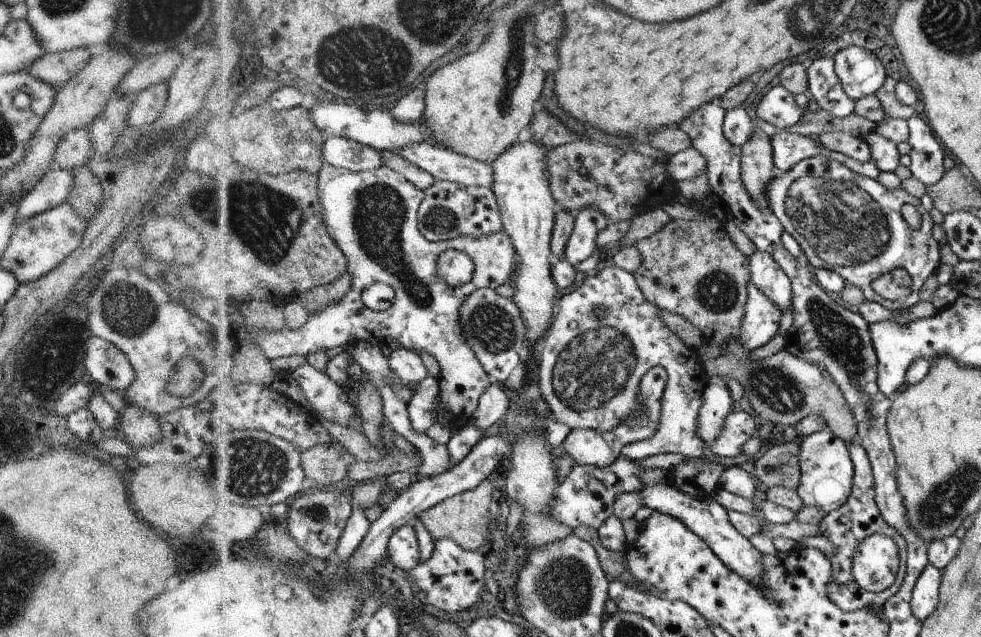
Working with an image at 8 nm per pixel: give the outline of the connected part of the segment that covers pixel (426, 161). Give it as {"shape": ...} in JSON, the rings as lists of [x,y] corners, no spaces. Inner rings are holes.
{"shape":[[[430,142],[402,148],[399,154],[439,181],[462,183],[468,187],[493,188],[494,174],[491,163],[478,162],[455,150],[440,148]]]}

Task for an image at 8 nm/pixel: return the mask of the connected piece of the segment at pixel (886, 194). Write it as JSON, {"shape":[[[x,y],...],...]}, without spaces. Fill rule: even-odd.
{"shape":[[[815,156],[806,160],[801,160],[798,164],[795,164],[790,168],[788,172],[777,173],[772,182],[768,184],[766,188],[766,197],[767,205],[770,210],[773,211],[774,215],[777,215],[778,220],[780,220],[783,230],[789,232],[792,235],[792,238],[795,238],[798,241],[798,244],[802,247],[802,250],[805,252],[806,258],[810,260],[810,264],[814,268],[824,268],[828,270],[834,270],[836,274],[842,275],[842,278],[846,279],[847,284],[854,285],[863,292],[863,295],[868,301],[878,301],[884,308],[888,310],[908,310],[908,308],[914,306],[918,300],[920,300],[920,288],[924,286],[926,278],[932,276],[932,274],[938,274],[938,270],[942,270],[942,252],[940,248],[944,243],[941,234],[941,228],[938,225],[935,225],[934,218],[931,217],[930,212],[926,212],[926,208],[922,206],[921,199],[912,196],[909,192],[906,192],[902,187],[896,190],[888,190],[886,186],[882,186],[882,183],[878,182],[876,179],[868,178],[866,175],[857,174],[857,171],[850,170],[850,167],[844,166],[837,159],[830,159],[825,156]],[[904,203],[910,203],[922,216],[922,224],[920,225],[920,230],[914,230],[908,226],[908,222],[904,220],[901,213],[901,206]],[[896,268],[904,268],[908,271],[912,279],[910,296],[906,300],[890,301],[888,299],[882,298],[872,290],[872,282],[876,280],[879,276],[882,276],[884,273],[890,272]]]}

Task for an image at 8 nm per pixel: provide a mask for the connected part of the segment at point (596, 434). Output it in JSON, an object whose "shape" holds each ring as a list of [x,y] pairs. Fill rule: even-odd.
{"shape":[[[655,366],[647,370],[642,377],[642,382],[640,382],[640,394],[642,394],[642,410],[640,412],[636,412],[634,416],[626,418],[624,422],[620,422],[611,431],[602,432],[584,428],[571,430],[566,440],[561,444],[563,451],[576,461],[576,465],[592,465],[602,468],[612,464],[621,454],[624,446],[654,436],[654,432],[658,430],[658,422],[660,422],[661,396],[663,395],[666,379],[667,372],[662,366]]]}

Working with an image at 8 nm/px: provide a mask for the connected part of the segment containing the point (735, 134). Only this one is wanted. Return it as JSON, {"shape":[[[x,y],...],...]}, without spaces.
{"shape":[[[736,107],[725,111],[722,134],[730,144],[742,146],[752,138],[752,134],[755,132],[757,132],[757,128],[748,109]]]}

